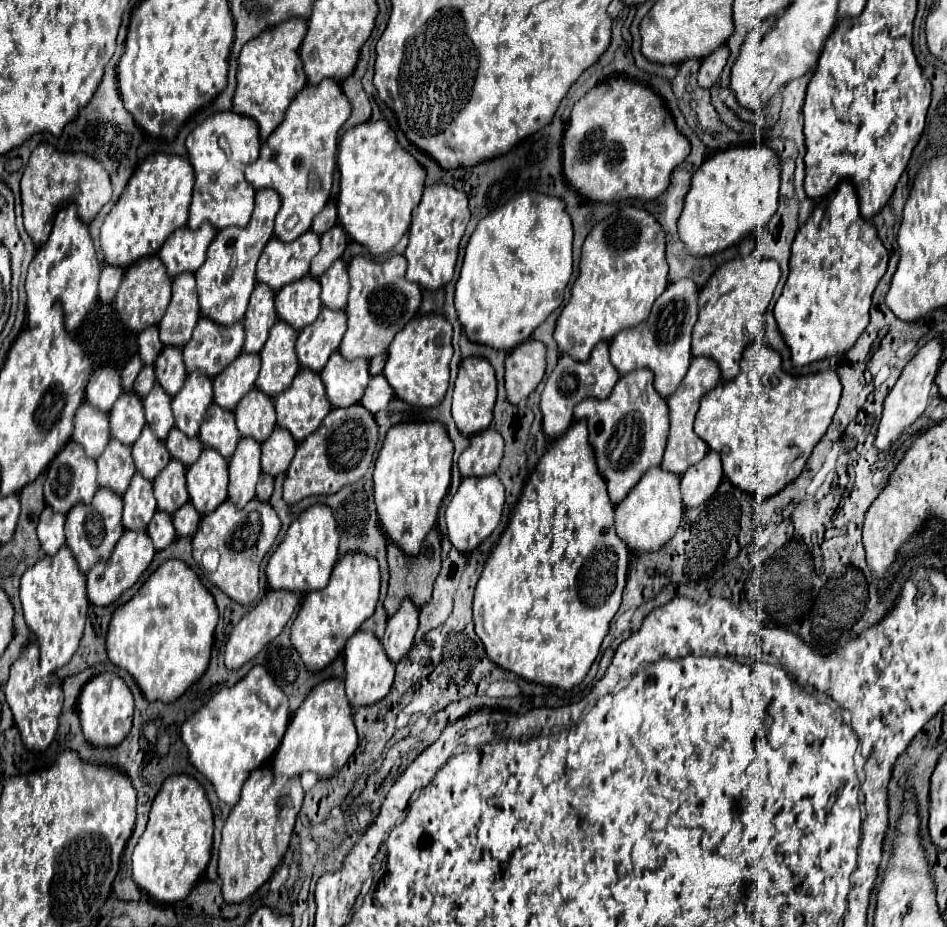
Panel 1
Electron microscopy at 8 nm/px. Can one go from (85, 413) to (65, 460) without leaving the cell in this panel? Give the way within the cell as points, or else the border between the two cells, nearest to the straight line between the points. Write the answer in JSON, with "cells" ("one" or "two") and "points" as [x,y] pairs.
{"cells":"two","points":[[70,441],[76,442],[77,444],[83,446],[86,455],[88,457],[93,458],[93,460],[96,460]]}

